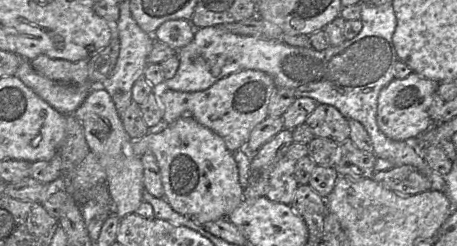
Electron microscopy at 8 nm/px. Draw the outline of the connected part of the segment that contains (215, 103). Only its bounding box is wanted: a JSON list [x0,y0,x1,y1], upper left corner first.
[159,69,276,152]

